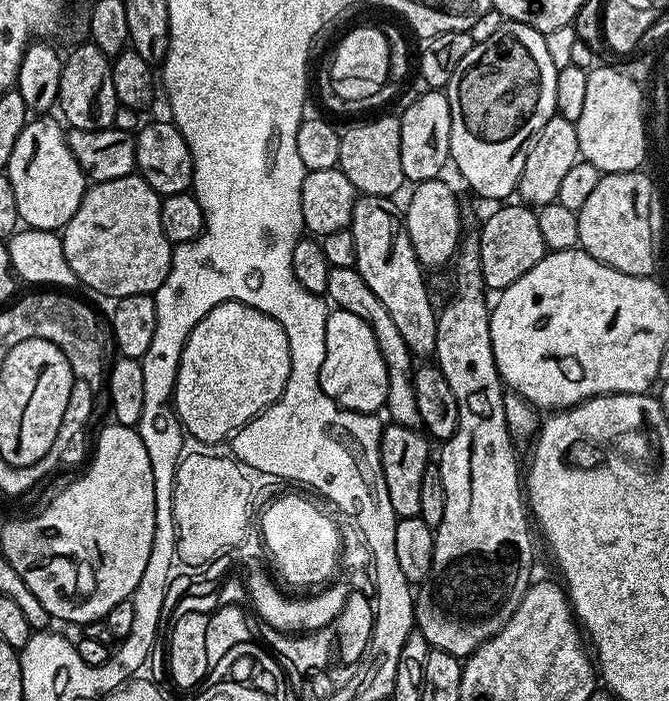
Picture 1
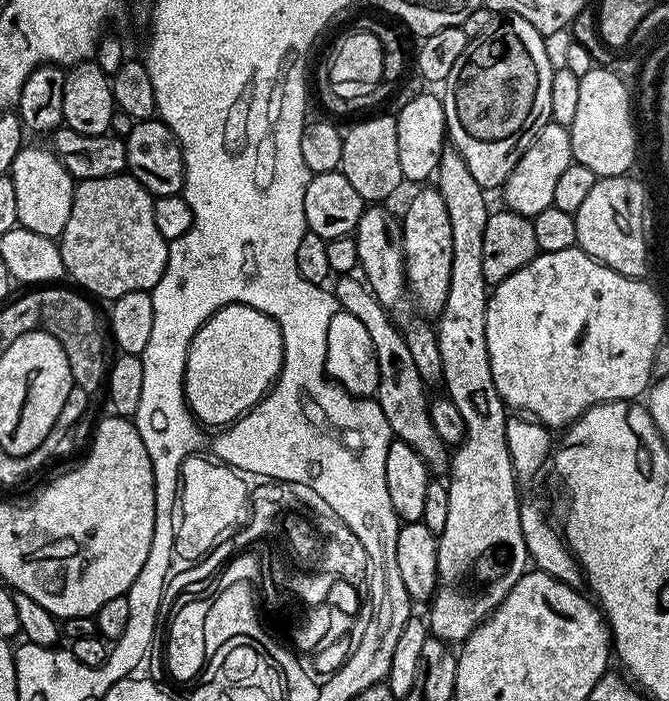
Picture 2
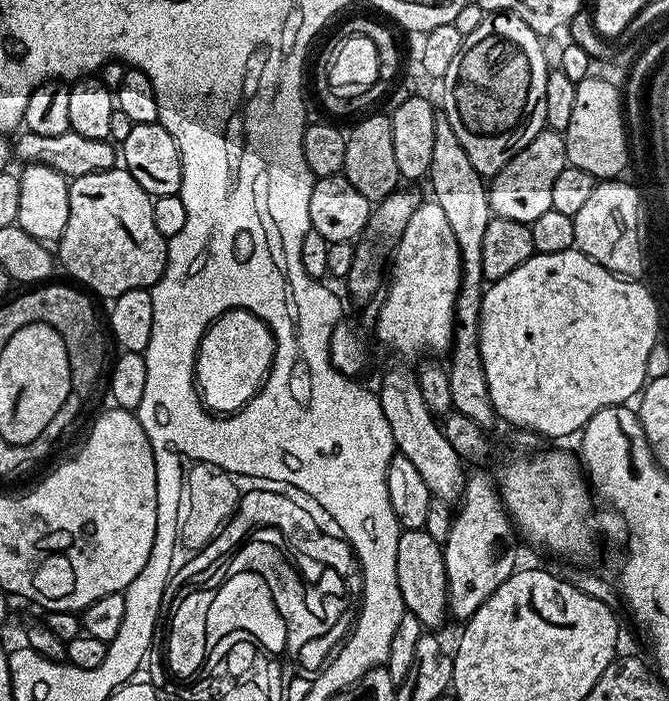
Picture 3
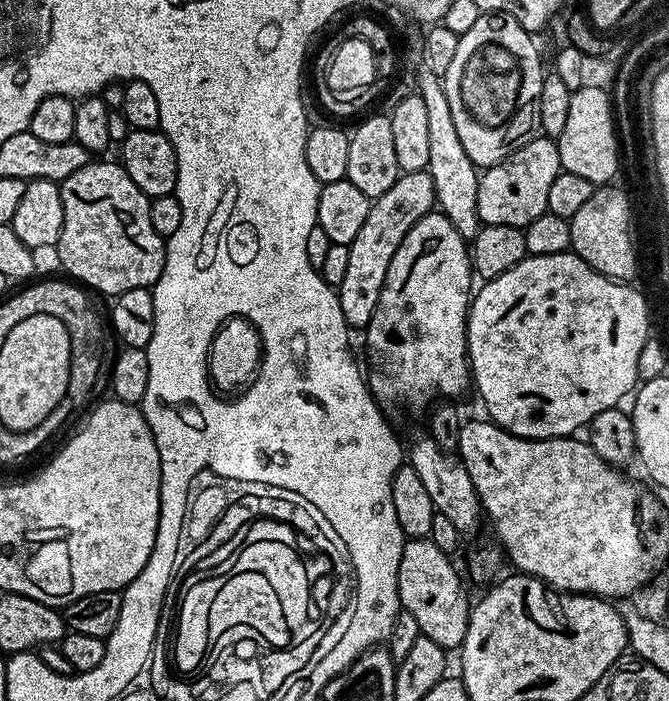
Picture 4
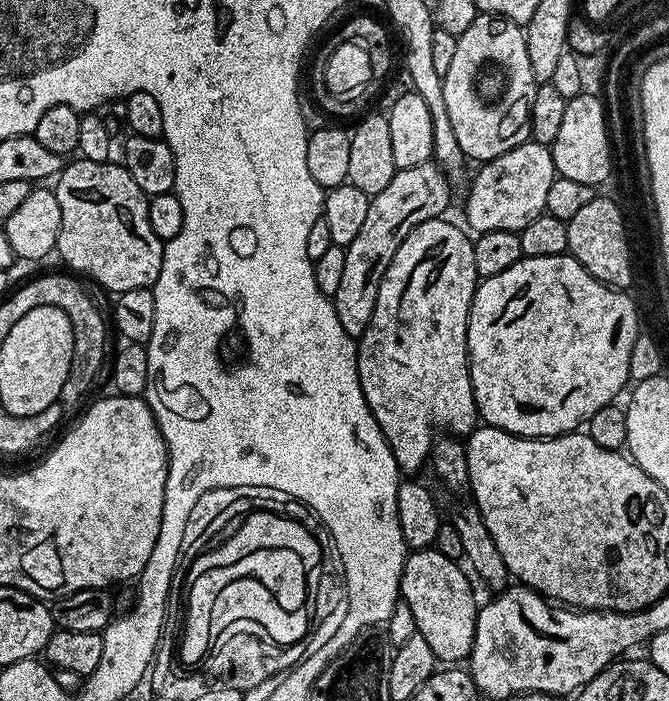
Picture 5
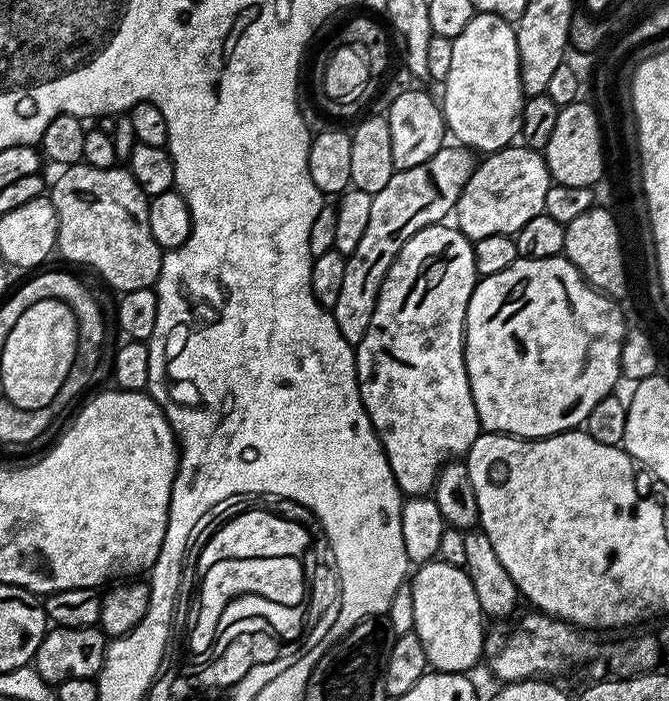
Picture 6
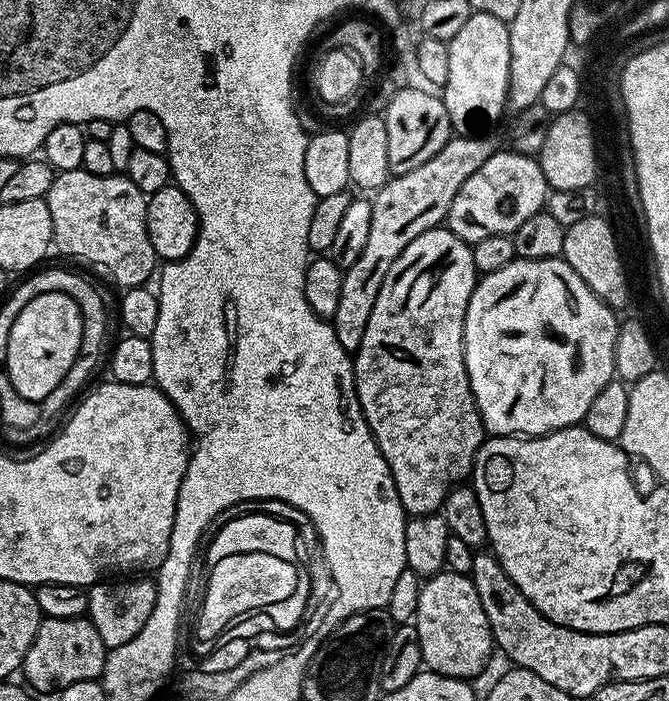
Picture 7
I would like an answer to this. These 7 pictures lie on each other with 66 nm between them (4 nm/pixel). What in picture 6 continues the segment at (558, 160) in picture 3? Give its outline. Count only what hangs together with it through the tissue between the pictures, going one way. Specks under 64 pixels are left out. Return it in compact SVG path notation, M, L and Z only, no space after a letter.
M509 146L485 155L477 163L474 174L470 174L470 178L458 198L454 209L455 227L459 228L460 233L473 242L478 238L490 238L490 234L506 234L515 237L516 232L522 230L522 226L526 226L526 222L530 222L530 218L543 213L546 190L553 183L554 181L550 173L548 173L548 167L543 155L537 149Z

